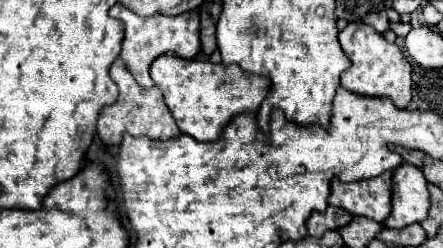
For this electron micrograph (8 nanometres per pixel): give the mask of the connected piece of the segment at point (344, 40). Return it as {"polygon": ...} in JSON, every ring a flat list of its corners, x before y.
{"polygon":[[348,23,338,37,342,51,352,61,352,67,340,77,342,87,364,97,388,97,398,109,404,109,412,99,412,69,400,47,388,43,380,33,364,23]]}

